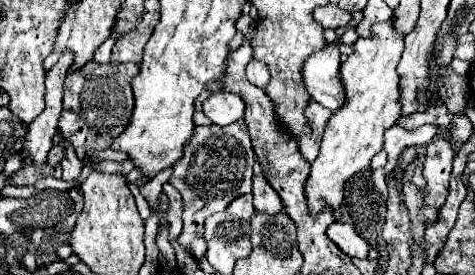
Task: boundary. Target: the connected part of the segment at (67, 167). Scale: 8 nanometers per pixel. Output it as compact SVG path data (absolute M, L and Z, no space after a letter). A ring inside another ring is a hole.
M62 139L60 143L62 143L62 147L64 147L64 159L62 159L62 163L60 163L60 167L62 167L62 171L64 171L62 179L66 179L66 181L76 179L76 177L80 175L80 171L82 171L82 163L80 163L80 159L76 157L74 149L70 147L70 143L68 143L66 139Z

